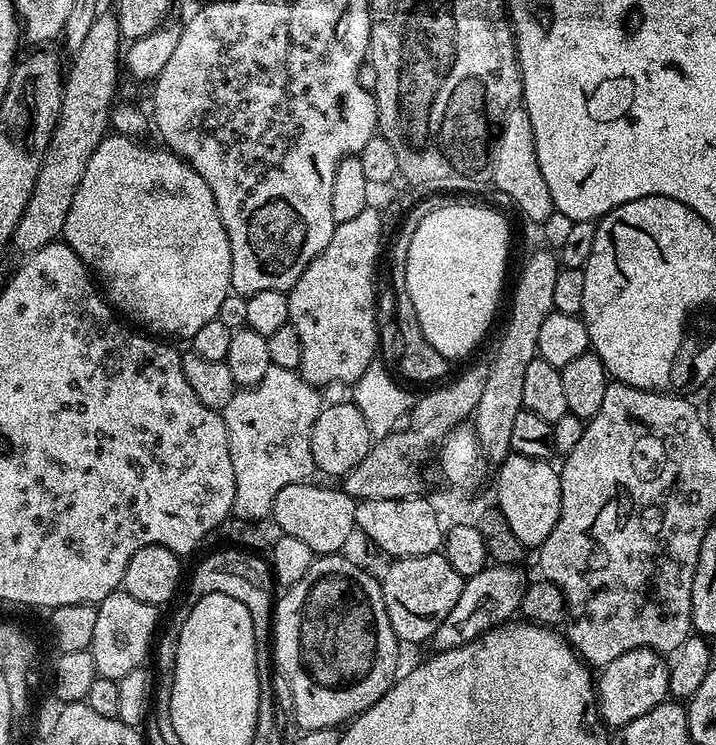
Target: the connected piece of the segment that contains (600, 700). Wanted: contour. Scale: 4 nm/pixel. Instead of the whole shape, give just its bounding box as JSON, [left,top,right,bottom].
[596,648,669,729]

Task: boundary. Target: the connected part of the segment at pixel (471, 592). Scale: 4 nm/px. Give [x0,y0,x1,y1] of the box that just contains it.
[431,563,526,652]

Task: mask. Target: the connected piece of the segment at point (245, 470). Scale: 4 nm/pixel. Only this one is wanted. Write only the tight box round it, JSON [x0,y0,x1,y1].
[222,367,322,522]

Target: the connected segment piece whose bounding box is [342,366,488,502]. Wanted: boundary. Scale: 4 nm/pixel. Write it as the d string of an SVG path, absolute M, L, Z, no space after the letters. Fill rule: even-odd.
M487 367L472 368L469 372L462 373L457 380L449 379L425 391L428 393L413 403L411 413L403 427L391 432L383 440L375 441L366 458L362 458L362 462L358 462L354 470L343 476L342 491L357 502L421 495L420 487L423 486L424 480L420 477L420 471L423 470L424 463L431 456L433 459L437 455L445 438L454 429L461 427L467 421L464 420L467 416L469 419L475 413L478 398L482 398L482 386L486 377L488 377Z

